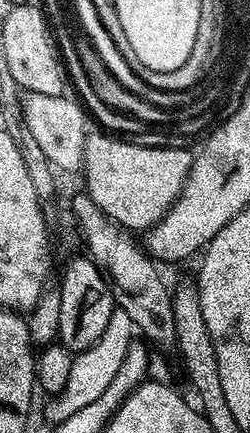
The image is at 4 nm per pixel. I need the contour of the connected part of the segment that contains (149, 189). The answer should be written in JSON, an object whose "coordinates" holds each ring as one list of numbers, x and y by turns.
{"coordinates":[[109,133,101,135,86,134,83,174,85,173,84,194,89,196,109,219,122,227,144,233,156,225,169,212,169,207,177,200,183,185,189,176,189,170,195,158,192,150,184,147,149,147,129,144,123,137,114,137]]}

